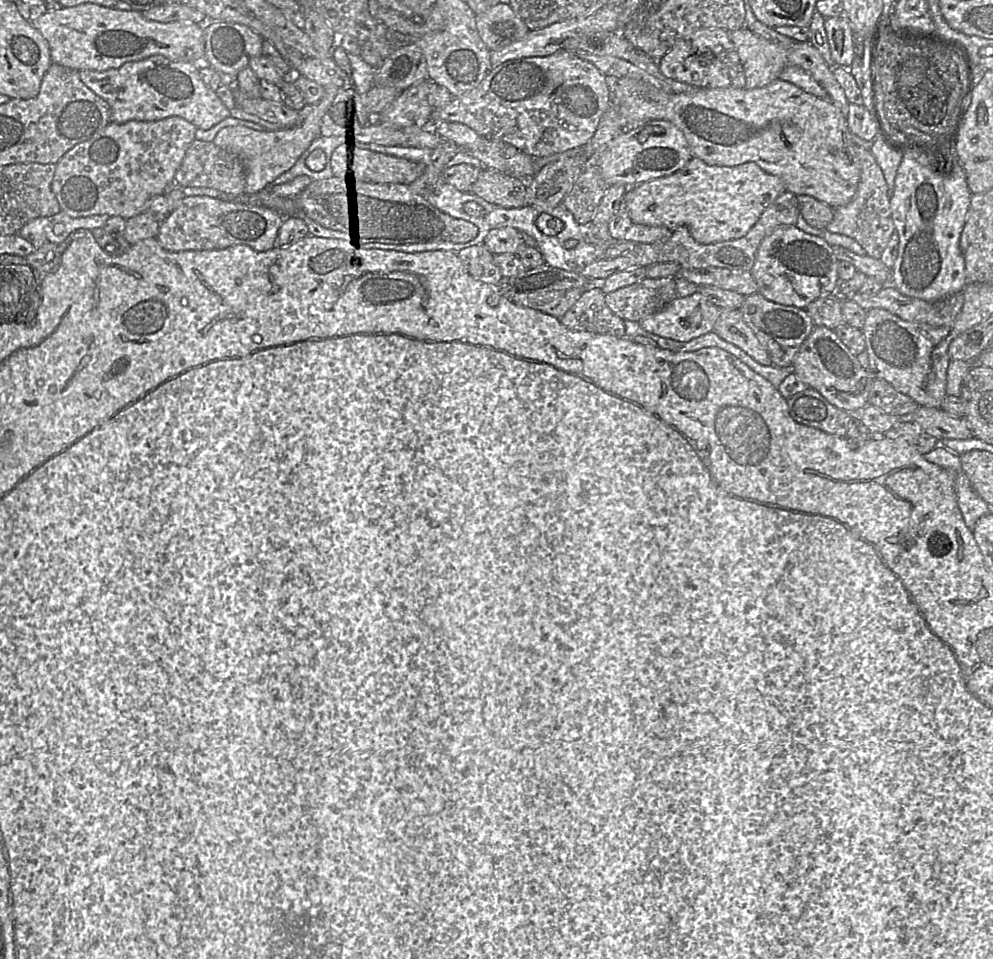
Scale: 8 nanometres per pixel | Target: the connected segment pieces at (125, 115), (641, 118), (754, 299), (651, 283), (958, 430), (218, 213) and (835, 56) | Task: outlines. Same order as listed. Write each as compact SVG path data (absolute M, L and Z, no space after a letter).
M154 55L106 71L79 70L81 81L110 106L110 121L156 121L177 116L208 130L229 117L230 110L202 81L197 64Z
M623 77L610 79L609 90L610 100L622 119L622 132L653 120L666 120L684 134L691 156L708 165L737 166L754 162L764 172L779 177L786 191L796 196L811 196L832 208L846 205L857 193L861 175L857 145L846 117L830 99L818 98L781 79L754 89L700 88L696 93L686 94L666 93L648 82Z
M758 292L745 296L740 311L767 351L772 365L779 368L792 367L800 346L815 327L805 309L769 301Z
M674 277L644 278L605 295L609 309L624 321L640 323L676 298Z
M918 406L912 413L914 423L926 434L937 440L958 439L964 440L972 437L963 418L950 416L941 408L928 408Z
M201 195L185 196L179 206L160 223L156 239L164 249L171 252L223 249L233 245L248 245L255 251L264 252L275 247L284 218L277 211L263 206Z
M846 16L827 18L824 28L831 52L832 66L850 67L854 60L854 32Z

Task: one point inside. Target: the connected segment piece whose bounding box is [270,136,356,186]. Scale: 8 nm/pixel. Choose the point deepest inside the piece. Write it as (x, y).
(314, 162)

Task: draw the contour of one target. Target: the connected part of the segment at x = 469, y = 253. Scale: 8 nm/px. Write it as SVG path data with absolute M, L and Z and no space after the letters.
M483 244L464 248L457 254L465 270L474 279L496 286L504 279L493 262L494 254Z

